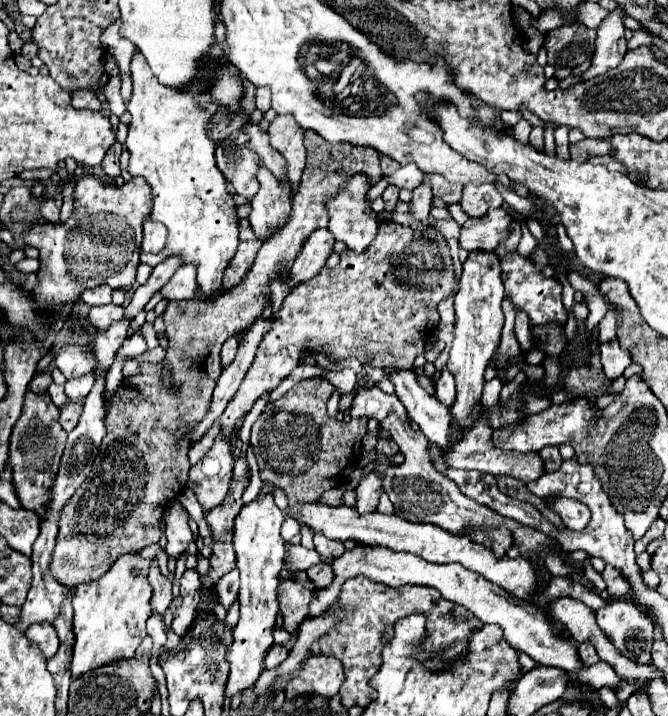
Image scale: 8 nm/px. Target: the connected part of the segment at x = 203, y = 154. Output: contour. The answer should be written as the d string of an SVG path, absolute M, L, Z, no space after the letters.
M214 2L216 28L214 46L198 64L198 76L186 88L168 88L152 76L148 62L140 52L132 54L132 100L128 102L128 112L132 114L130 132L126 146L130 152L128 172L132 178L142 176L154 194L154 204L150 218L163 223L168 230L164 250L157 254L140 252L140 262L150 266L160 264L170 254L182 254L184 262L198 264L198 284L202 294L212 294L222 284L222 274L238 246L238 214L232 200L232 190L228 190L222 172L214 162L214 140L208 138L208 126L218 110L216 100L212 100L210 88L216 72L220 72L226 60L226 28L220 20L220 2Z

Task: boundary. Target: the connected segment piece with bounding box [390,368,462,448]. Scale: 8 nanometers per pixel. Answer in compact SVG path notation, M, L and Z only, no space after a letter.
M398 368L392 372L390 382L396 388L398 400L406 406L408 418L420 426L430 442L446 448L450 440L462 438L460 428L452 422L450 410L420 386L414 370Z

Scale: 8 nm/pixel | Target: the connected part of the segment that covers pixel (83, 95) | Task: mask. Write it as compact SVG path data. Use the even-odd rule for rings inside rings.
M76 90L76 92L72 92L72 106L78 108L78 110L86 108L86 110L92 110L92 112L96 112L96 110L100 112L100 100L90 90Z

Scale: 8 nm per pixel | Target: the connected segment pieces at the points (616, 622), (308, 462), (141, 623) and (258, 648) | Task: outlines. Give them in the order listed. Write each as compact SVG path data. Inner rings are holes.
M616 600L596 612L596 622L616 646L618 652L636 660L636 664L650 664L652 652L652 620L630 600Z
M302 380L274 404L268 404L254 422L250 440L260 464L260 476L266 484L280 488L312 488L312 502L316 502L322 492L342 486L358 466L368 418L352 418L350 422L330 418L326 414L330 394L332 384L328 380Z
M132 554L120 556L112 568L90 584L80 584L74 598L74 646L68 670L72 678L80 678L84 672L108 666L112 662L132 658L134 650L146 636L146 620L152 614L150 598L152 586L146 580L150 560L142 560ZM132 570L140 570L138 576Z
M272 492L256 496L250 504L244 504L236 516L234 526L234 548L236 548L236 568L240 570L240 620L234 628L234 642L228 650L230 678L226 684L226 696L236 694L254 686L262 672L262 662L272 646L272 632L278 614L278 572L284 564L286 542L280 536L284 514L274 504Z

